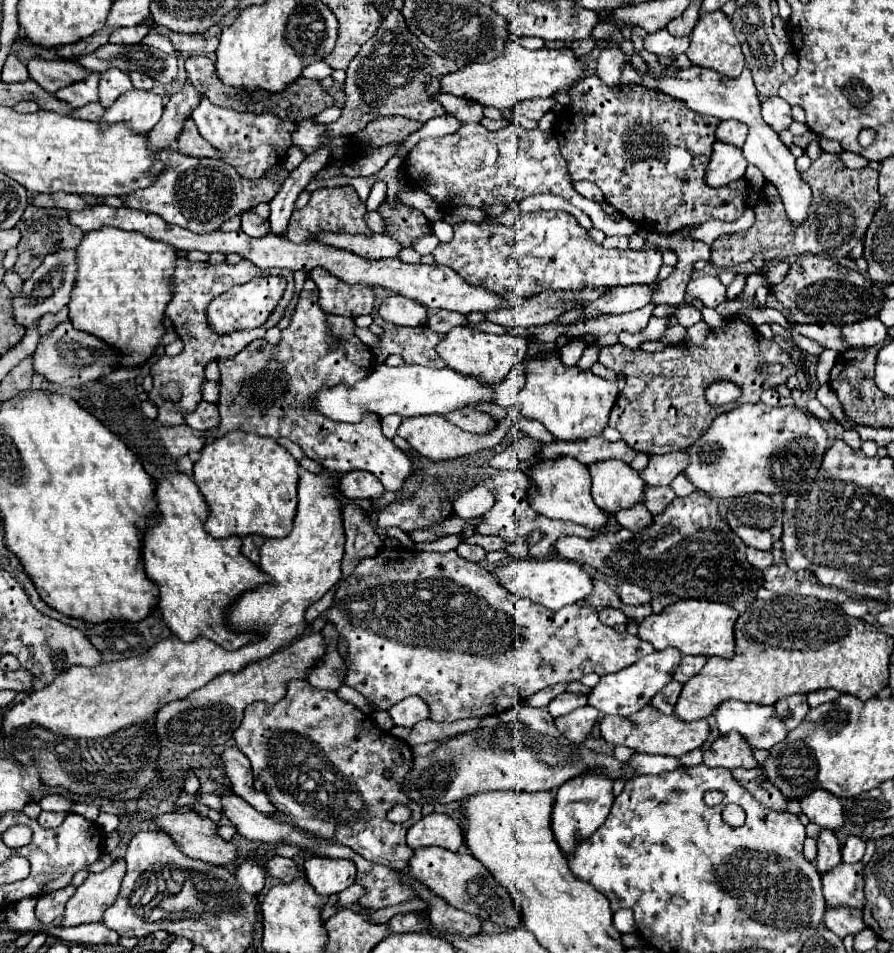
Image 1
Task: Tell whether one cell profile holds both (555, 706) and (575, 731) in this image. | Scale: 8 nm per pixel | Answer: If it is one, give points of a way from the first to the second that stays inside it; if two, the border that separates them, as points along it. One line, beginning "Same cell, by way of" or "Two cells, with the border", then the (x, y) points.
Two cells, with the border (554, 719), (560, 718), (561, 716), (566, 716), (567, 714), (570, 714), (571, 712), (577, 710), (577, 708), (582, 708), (583, 706), (588, 705)

